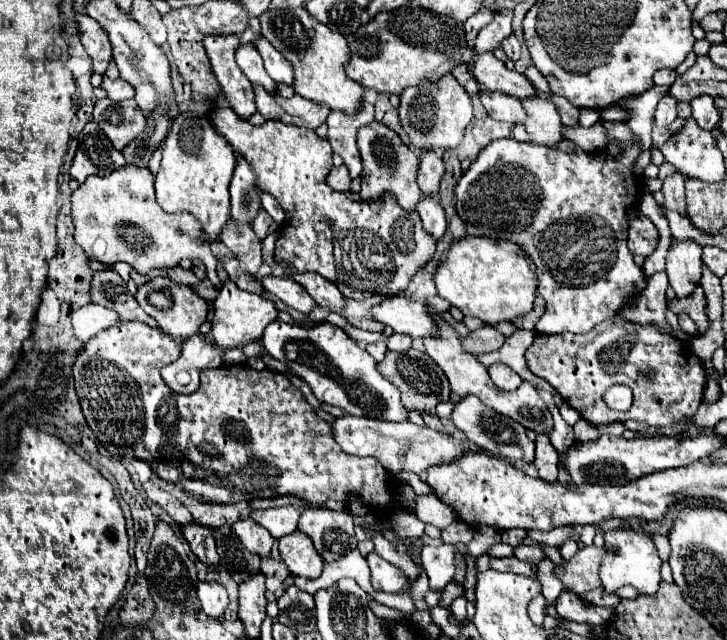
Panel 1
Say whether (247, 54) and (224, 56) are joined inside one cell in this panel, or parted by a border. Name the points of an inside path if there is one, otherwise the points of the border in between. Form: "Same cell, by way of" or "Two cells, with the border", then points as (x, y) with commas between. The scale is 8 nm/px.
Two cells, with the border (241, 45), (235, 52), (235, 60), (242, 73), (253, 84)

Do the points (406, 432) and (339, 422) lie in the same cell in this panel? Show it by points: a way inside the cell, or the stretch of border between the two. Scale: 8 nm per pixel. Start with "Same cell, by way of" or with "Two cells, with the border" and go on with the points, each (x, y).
Same cell, by way of (382, 427), (353, 422)

